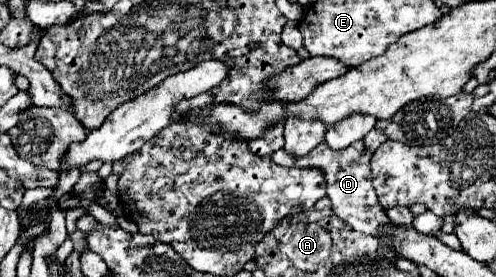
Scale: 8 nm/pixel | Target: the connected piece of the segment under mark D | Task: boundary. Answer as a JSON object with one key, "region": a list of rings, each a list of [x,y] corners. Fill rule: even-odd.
{"region":[[[363,140],[353,142],[345,150],[331,150],[325,142],[321,142],[315,150],[311,150],[303,158],[295,158],[293,154],[287,154],[285,150],[277,150],[271,158],[279,166],[287,166],[287,168],[297,166],[297,168],[319,168],[319,170],[323,170],[325,184],[327,184],[327,196],[329,196],[329,200],[333,204],[331,206],[333,212],[343,222],[347,222],[353,230],[357,230],[361,234],[377,236],[381,242],[385,242],[385,246],[393,248],[393,240],[391,240],[391,226],[393,226],[393,222],[389,220],[389,216],[383,210],[383,206],[379,206],[375,188],[371,186],[371,168],[369,168],[371,152],[365,148]],[[383,228],[389,228],[389,230],[383,230]]]}

